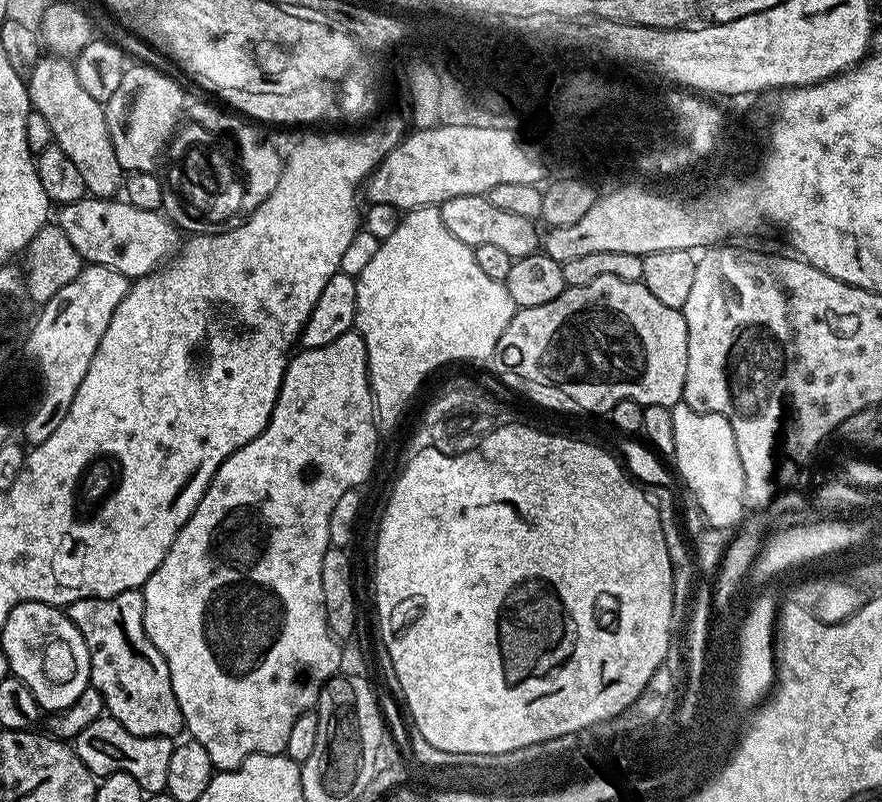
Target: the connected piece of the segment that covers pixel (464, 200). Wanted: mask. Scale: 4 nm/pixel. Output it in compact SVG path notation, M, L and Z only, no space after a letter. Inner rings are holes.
M462 194L462 198L450 198L445 204L439 205L439 210L442 222L446 222L446 230L450 230L458 242L466 242L473 250L478 246L498 246L515 258L528 256L541 247L542 232L536 229L533 221L494 206L487 196Z

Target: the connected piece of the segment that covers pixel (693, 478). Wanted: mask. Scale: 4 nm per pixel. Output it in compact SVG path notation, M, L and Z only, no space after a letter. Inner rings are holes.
M683 402L672 407L674 422L674 463L684 479L686 487L692 491L700 512L707 523L719 529L732 530L744 523L746 509L744 507L744 491L746 478L742 474L742 458L738 458L738 442L734 442L734 430L730 430L730 422L713 412L699 412Z

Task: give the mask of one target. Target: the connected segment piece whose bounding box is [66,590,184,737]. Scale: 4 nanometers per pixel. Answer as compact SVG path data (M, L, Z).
M143 591L123 592L110 598L79 600L67 605L66 613L85 639L89 651L90 684L104 699L107 715L126 726L126 730L130 730L130 734L135 736L175 737L176 731L184 728L184 719L178 706L178 698L174 698L168 664L154 646L154 642L150 642L144 629Z

